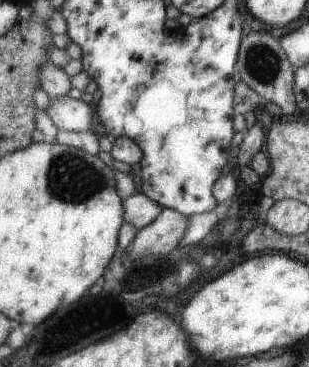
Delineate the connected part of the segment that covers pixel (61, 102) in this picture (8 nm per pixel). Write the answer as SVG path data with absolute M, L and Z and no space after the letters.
M67 94L49 97L46 112L59 130L82 132L92 131L93 107L84 101L73 99Z

